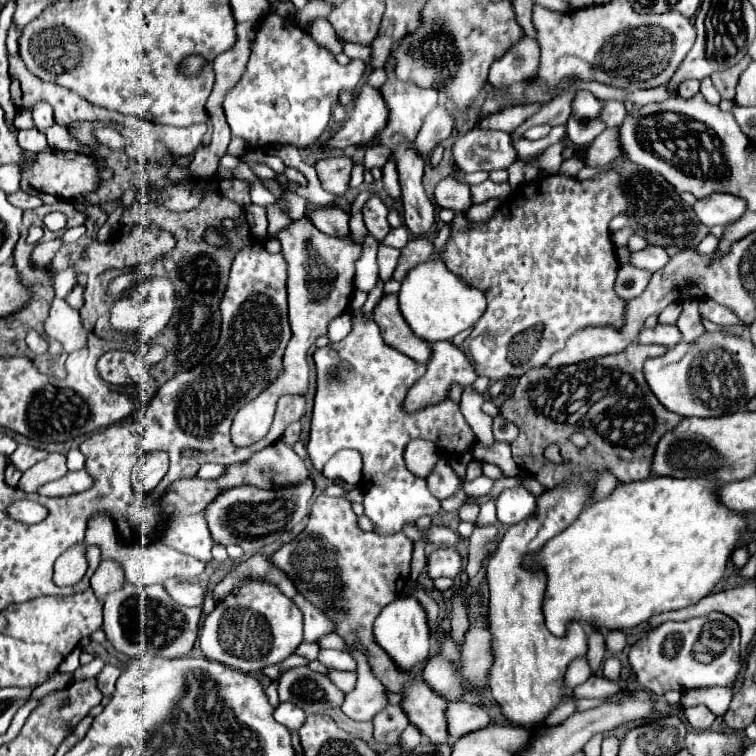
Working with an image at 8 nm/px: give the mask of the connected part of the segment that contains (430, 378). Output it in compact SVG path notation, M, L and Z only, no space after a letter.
M437 342L437 344L433 344L433 356L427 364L427 372L407 392L405 402L403 402L403 410L411 414L411 412L417 412L425 406L435 406L437 402L443 402L445 398L449 398L449 390L451 390L453 384L459 384L461 388L465 388L465 386L473 384L475 378L477 378L477 374L475 374L469 358L465 356L465 352L461 348L453 346L451 342Z

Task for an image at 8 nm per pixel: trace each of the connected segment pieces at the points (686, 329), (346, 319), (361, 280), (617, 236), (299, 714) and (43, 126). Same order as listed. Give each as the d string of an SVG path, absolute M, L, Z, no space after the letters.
M697 298L683 302L683 312L677 320L677 328L685 342L693 342L697 336L701 336L705 332L703 324L701 324L701 316L699 316L699 300Z
M343 313L329 323L327 337L331 342L339 342L350 333L351 329L351 317L347 313Z
M365 236L363 242L363 254L357 260L357 274L355 274L355 286L359 286L359 290L363 292L371 292L377 286L377 262L375 262L375 254L377 254L377 240L373 236Z
M627 226L627 228L621 228L621 230L617 230L617 232L613 232L613 244L617 246L617 248L621 248L621 246L627 246L627 242L629 242L629 238L633 236L633 230Z
M285 702L285 704L279 704L277 710L275 710L275 720L281 722L285 728L289 728L291 732L293 730L299 730L301 724L305 724L305 718L307 714L299 708L299 706L293 706L291 702Z
M39 102L33 108L33 122L39 132L45 132L49 126L53 126L53 110L47 102Z

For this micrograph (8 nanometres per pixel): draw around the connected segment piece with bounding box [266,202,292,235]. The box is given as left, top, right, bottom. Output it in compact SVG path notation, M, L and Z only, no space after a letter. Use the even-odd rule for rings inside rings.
M277 202L266 207L266 210L268 219L267 231L270 235L275 234L275 232L279 232L279 230L281 230L281 226L285 228L285 226L288 226L292 222L292 220L282 212Z

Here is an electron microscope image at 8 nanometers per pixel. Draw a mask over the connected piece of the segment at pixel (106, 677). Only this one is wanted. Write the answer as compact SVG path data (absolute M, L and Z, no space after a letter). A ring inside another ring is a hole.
M107 664L107 666L101 670L101 674L99 674L97 678L99 678L99 690L103 692L103 696L111 696L111 694L113 694L115 682L117 682L119 674L121 674L121 670L119 670L117 666L111 666L111 664Z

